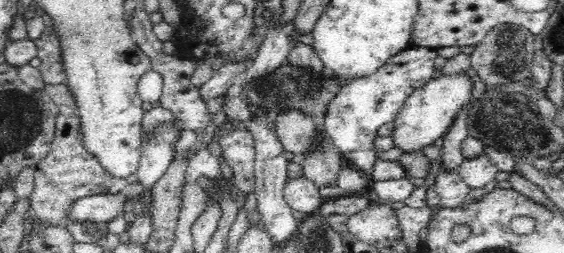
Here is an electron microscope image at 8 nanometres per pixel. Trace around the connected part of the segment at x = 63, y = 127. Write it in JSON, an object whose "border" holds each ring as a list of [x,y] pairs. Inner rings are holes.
{"border":[[[59,114],[50,151],[34,165],[34,188],[29,199],[30,211],[43,225],[58,225],[66,220],[70,207],[80,199],[100,193],[118,193],[129,183],[110,175],[98,160],[86,151],[80,133],[80,118]]]}

